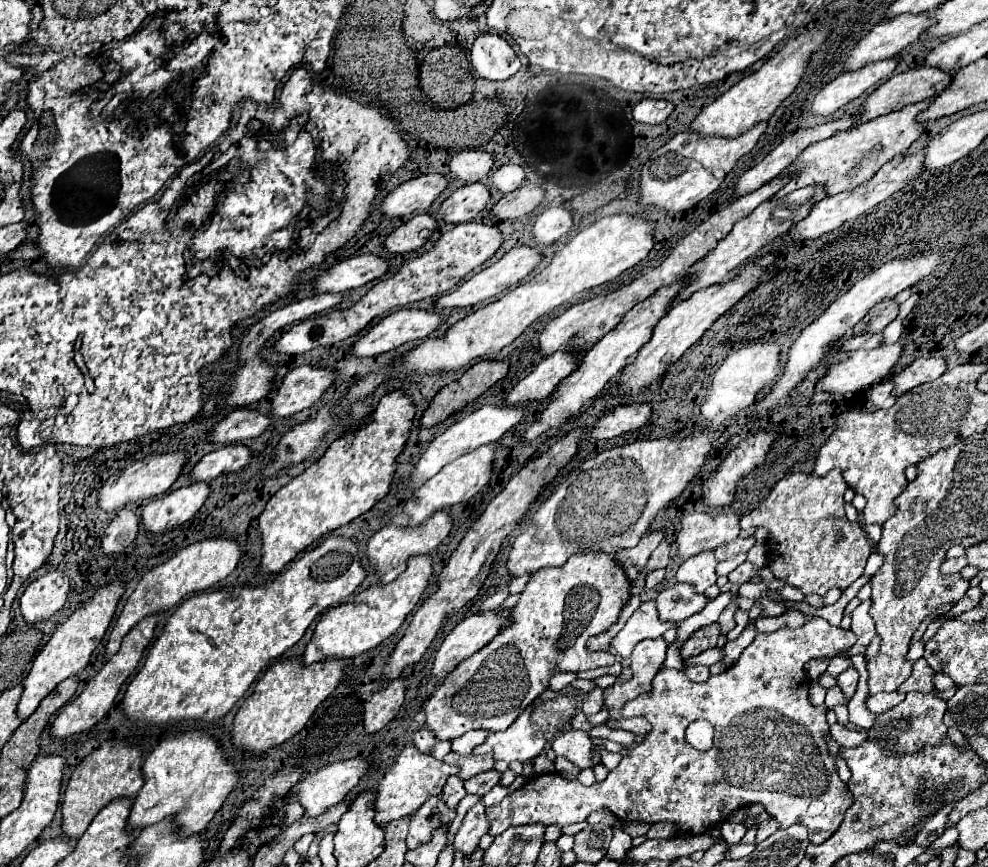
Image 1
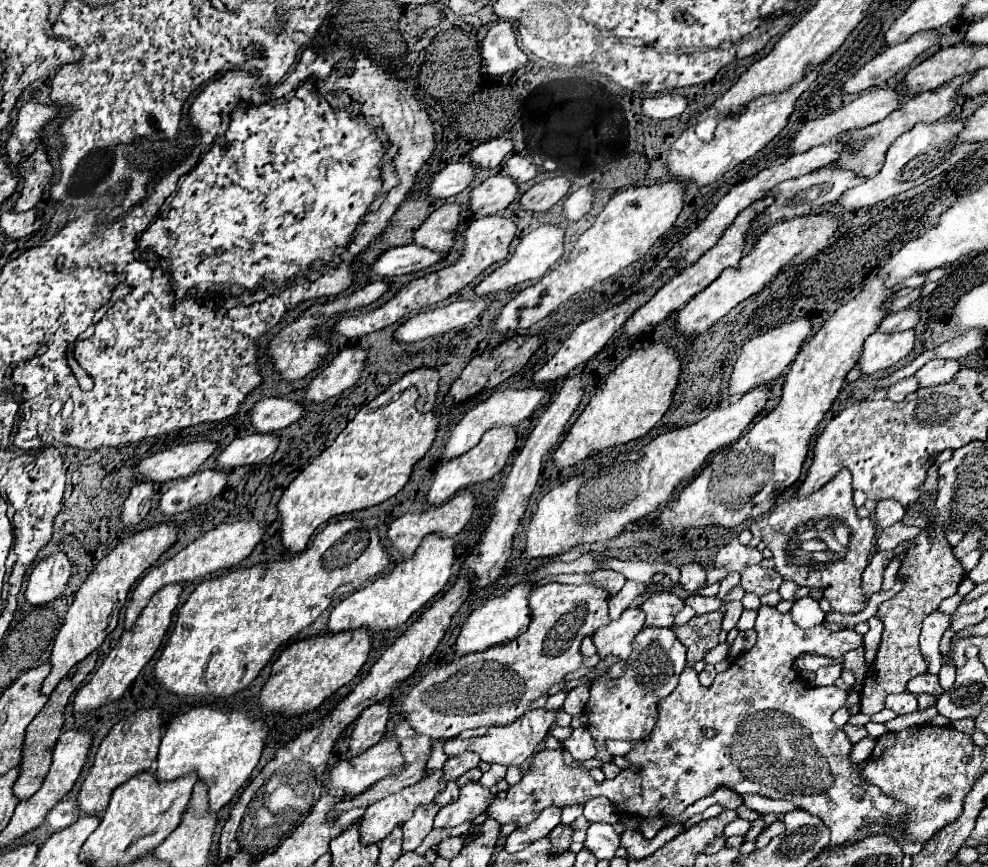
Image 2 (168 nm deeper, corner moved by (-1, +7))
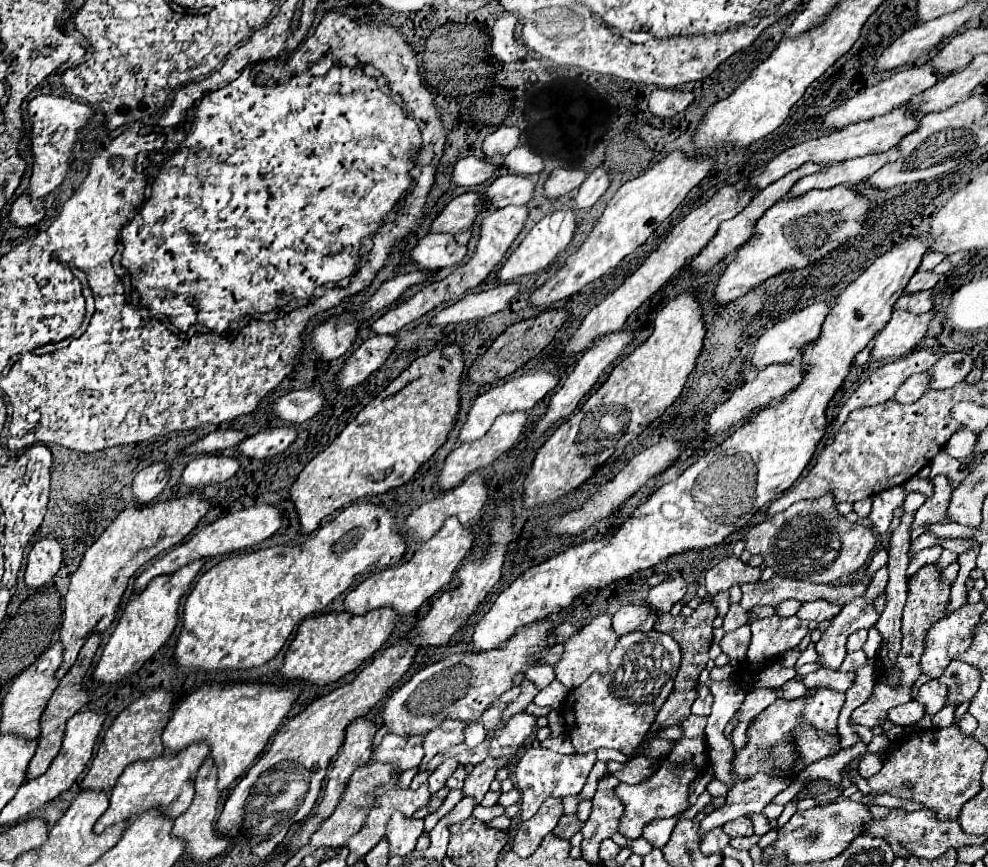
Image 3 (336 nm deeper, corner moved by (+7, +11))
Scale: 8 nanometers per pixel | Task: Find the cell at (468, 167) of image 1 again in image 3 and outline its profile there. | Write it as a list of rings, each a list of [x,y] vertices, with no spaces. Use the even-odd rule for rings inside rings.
[[[502,126],[496,132],[488,134],[482,142],[482,152],[486,158],[494,156],[506,156],[512,148],[518,146],[520,130],[516,126]]]

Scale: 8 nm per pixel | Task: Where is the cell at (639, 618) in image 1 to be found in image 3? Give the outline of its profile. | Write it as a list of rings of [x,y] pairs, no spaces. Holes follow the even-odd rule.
[[[600,614],[600,616],[592,618],[590,624],[586,624],[586,628],[578,628],[578,632],[574,632],[564,642],[564,658],[554,666],[556,678],[568,690],[572,690],[578,684],[582,684],[592,672],[608,672],[608,654],[610,654],[610,650],[614,650],[616,642],[618,642],[618,634],[614,632],[614,628],[610,624],[610,614]]]

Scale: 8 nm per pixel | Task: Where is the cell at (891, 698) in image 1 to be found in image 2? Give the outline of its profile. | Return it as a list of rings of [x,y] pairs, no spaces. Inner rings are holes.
[[[902,692],[902,694],[888,696],[886,698],[886,708],[894,710],[896,714],[912,714],[912,712],[918,710],[918,700],[910,692]]]

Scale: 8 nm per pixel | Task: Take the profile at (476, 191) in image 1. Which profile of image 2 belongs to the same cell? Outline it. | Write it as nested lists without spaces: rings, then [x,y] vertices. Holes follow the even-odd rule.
[[[492,176],[470,192],[470,212],[490,216],[506,210],[518,198],[518,184],[510,176]]]

